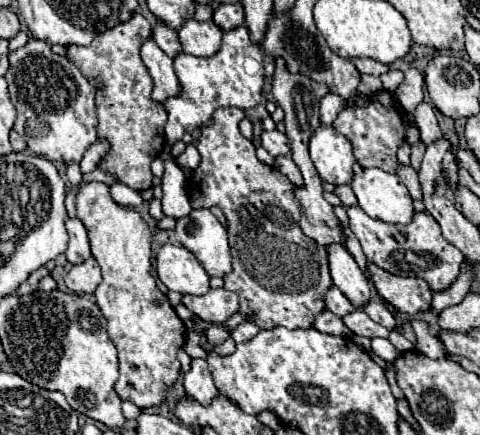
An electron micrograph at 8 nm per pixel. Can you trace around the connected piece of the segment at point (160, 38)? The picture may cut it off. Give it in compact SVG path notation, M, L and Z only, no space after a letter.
M162 22L154 28L152 38L154 38L154 42L162 48L162 52L168 54L170 58L174 58L176 54L180 54L180 50L182 50L180 40L178 40L178 32L172 30L172 28L168 28L168 26L162 24Z

